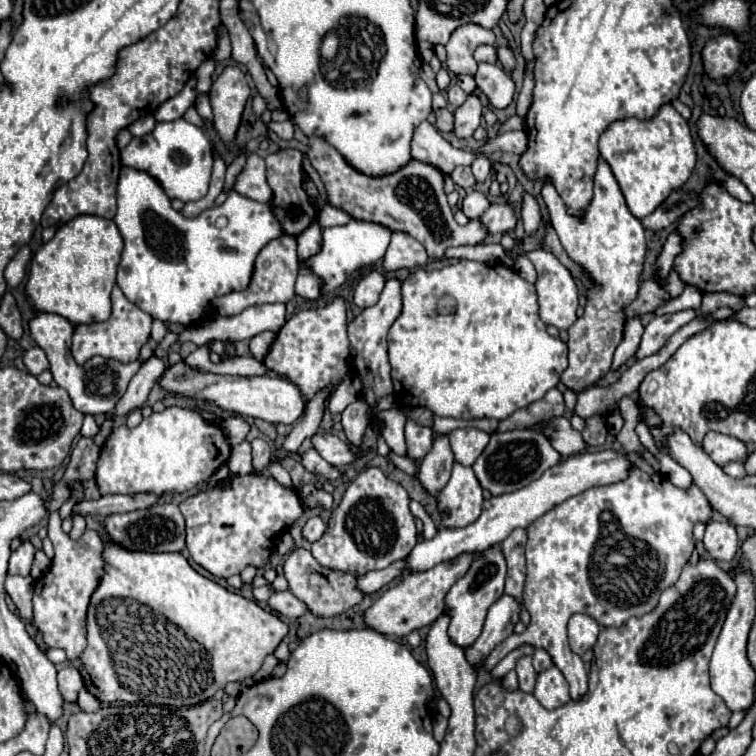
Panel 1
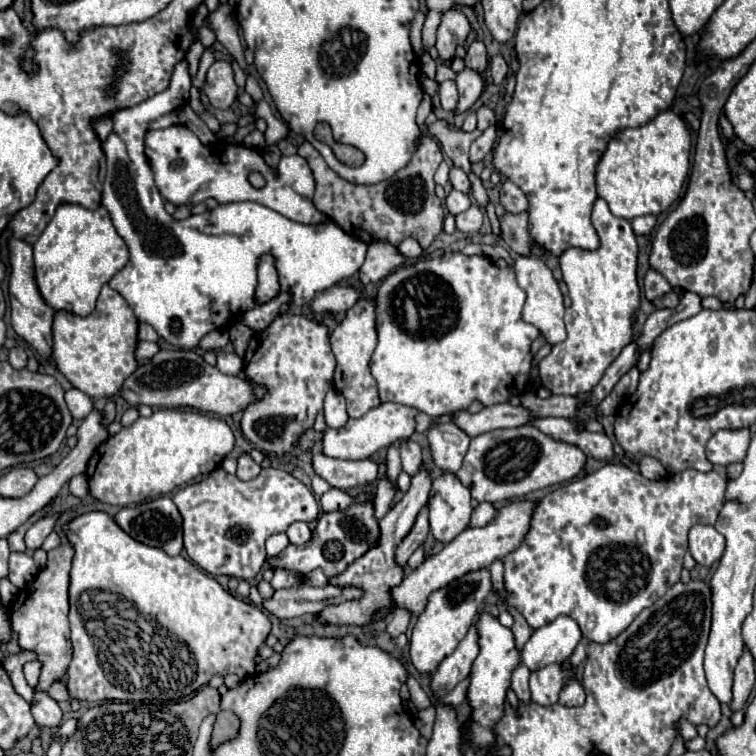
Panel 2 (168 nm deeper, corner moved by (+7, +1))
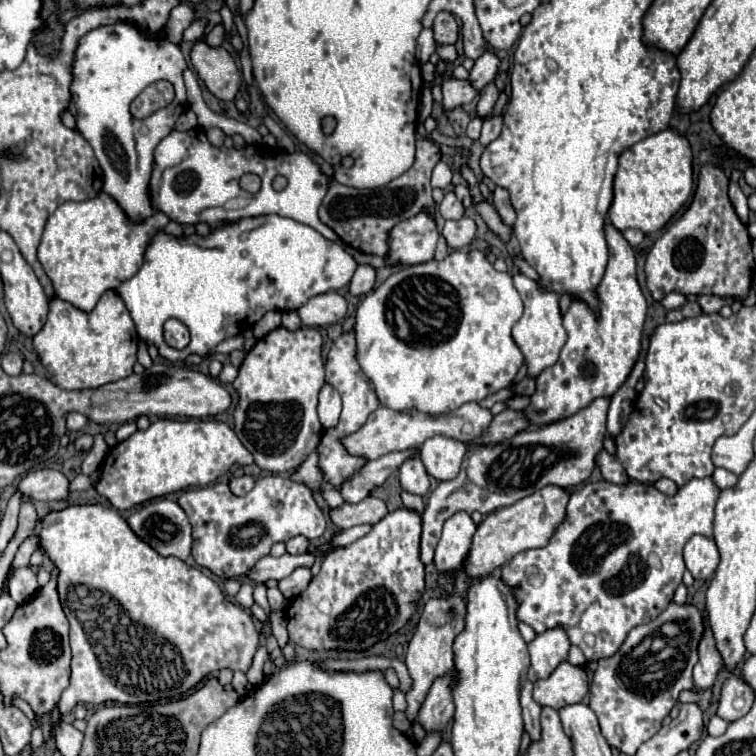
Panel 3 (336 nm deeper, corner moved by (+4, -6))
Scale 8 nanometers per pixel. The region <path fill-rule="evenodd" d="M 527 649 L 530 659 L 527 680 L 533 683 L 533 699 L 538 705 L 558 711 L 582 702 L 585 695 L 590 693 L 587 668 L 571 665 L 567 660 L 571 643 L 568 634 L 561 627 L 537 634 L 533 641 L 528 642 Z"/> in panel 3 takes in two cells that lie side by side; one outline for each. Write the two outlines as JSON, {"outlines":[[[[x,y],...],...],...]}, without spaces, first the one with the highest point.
{"outlines":[[[[556,627],[537,634],[533,641],[528,642],[527,649],[530,659],[527,680],[534,683],[547,679],[562,661],[567,660],[571,643],[566,631]]],[[[568,660],[562,661],[547,679],[533,683],[533,699],[542,707],[563,709],[568,705],[582,702],[590,693],[585,666],[571,665]]]]}

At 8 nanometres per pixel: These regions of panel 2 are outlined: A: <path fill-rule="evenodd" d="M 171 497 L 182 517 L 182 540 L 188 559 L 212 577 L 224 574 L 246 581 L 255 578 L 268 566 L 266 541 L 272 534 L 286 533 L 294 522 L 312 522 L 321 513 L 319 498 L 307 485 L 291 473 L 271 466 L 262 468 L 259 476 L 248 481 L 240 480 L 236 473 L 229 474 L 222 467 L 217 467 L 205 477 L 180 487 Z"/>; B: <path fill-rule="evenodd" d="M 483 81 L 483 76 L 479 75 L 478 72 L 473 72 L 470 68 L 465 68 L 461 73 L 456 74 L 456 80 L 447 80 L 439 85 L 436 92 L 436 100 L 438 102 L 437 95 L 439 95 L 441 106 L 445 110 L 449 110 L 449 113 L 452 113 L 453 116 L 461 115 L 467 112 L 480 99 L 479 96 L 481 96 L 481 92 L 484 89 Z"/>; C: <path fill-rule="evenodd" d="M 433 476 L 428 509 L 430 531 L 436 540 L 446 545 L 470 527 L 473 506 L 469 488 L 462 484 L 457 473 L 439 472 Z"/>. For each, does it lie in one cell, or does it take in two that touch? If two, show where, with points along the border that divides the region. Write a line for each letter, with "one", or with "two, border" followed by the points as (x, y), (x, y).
A: one
B: two, border (454, 80), (458, 96), (452, 113)
C: one

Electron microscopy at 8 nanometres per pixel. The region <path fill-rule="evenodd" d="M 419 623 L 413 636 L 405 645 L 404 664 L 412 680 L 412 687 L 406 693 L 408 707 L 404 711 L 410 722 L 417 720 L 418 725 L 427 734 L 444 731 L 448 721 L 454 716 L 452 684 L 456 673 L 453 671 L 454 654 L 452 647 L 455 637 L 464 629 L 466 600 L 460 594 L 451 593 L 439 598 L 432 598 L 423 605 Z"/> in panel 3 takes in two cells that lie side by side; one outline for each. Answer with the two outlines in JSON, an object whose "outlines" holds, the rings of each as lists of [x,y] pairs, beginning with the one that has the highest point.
{"outlines":[[[[451,593],[439,598],[432,598],[423,605],[423,610],[419,617],[419,623],[415,626],[413,636],[405,645],[404,664],[412,680],[412,687],[406,693],[406,703],[408,707],[404,711],[410,722],[417,720],[420,706],[424,701],[428,691],[432,688],[434,680],[453,671],[454,654],[452,647],[455,637],[464,629],[464,618],[466,615],[466,600],[460,594]]],[[[450,671],[434,680],[417,715],[417,722],[427,734],[444,731],[448,721],[454,716],[452,684],[456,673]]]]}

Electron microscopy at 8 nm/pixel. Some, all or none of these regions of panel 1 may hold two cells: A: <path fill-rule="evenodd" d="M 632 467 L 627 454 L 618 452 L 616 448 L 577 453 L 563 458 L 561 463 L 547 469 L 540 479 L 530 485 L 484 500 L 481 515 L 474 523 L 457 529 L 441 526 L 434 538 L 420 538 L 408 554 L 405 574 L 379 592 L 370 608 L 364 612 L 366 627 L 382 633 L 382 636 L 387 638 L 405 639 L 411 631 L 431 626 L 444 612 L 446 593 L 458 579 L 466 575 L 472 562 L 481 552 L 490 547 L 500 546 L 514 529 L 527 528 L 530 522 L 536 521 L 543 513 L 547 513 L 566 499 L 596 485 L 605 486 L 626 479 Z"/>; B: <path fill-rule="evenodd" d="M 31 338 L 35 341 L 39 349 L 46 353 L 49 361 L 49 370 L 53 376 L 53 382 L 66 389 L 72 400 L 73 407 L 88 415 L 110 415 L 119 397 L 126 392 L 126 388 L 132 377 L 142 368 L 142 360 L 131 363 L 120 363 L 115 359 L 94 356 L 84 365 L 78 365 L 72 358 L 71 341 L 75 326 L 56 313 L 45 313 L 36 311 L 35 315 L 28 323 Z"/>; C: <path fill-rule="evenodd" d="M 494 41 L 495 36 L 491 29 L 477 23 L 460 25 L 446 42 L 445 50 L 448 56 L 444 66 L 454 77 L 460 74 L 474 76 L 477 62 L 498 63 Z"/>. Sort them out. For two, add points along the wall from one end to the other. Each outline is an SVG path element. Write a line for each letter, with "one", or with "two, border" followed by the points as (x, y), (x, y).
A: two, border (480, 552), (462, 552), (453, 558), (438, 562), (425, 570), (407, 571)
B: one
C: two, border (492, 44), (480, 44), (472, 52), (473, 58), (477, 61)

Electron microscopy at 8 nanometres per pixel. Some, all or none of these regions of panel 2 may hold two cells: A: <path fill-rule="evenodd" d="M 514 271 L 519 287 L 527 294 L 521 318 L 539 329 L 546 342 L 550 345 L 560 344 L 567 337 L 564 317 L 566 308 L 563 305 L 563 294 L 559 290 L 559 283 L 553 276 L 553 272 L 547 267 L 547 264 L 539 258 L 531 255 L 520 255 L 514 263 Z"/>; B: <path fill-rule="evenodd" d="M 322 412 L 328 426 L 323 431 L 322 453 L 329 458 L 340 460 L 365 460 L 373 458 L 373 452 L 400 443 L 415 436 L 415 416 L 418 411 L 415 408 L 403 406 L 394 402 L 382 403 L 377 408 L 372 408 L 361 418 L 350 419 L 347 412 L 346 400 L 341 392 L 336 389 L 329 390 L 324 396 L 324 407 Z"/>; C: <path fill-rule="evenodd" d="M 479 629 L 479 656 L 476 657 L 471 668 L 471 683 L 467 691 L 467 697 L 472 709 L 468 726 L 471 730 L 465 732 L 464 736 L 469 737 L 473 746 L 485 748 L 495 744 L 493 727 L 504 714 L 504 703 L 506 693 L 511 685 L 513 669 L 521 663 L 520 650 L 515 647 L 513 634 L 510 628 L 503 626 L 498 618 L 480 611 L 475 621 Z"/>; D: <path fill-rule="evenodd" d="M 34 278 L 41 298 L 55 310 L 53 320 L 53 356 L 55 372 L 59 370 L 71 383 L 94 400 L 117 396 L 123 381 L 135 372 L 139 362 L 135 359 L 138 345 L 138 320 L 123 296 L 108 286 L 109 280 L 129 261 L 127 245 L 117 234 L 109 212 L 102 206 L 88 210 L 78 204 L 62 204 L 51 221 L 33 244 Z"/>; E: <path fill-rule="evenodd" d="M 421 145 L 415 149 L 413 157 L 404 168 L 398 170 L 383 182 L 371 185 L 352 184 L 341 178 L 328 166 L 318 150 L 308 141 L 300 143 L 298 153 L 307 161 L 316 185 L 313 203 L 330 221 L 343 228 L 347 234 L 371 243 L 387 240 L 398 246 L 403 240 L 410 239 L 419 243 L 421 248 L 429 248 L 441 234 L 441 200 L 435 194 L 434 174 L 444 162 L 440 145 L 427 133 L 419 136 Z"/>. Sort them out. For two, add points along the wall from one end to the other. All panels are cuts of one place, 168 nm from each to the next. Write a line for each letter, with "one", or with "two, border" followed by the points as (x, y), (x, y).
A: one
B: two, border (349, 418), (341, 427), (328, 427)
C: one
D: two, border (107, 284), (100, 289), (95, 307), (87, 315), (76, 315), (63, 310), (56, 313)
E: one

